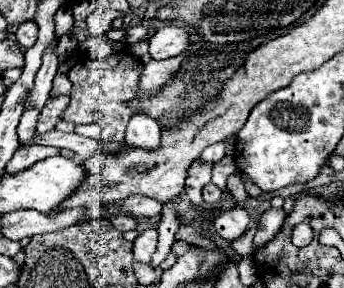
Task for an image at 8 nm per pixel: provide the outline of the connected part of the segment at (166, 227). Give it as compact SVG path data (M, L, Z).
M169 201L165 205L165 213L161 213L161 221L159 221L159 247L153 253L153 267L159 267L161 261L165 261L165 257L169 255L173 243L175 243L175 233L179 231L179 221L175 215L175 203Z

